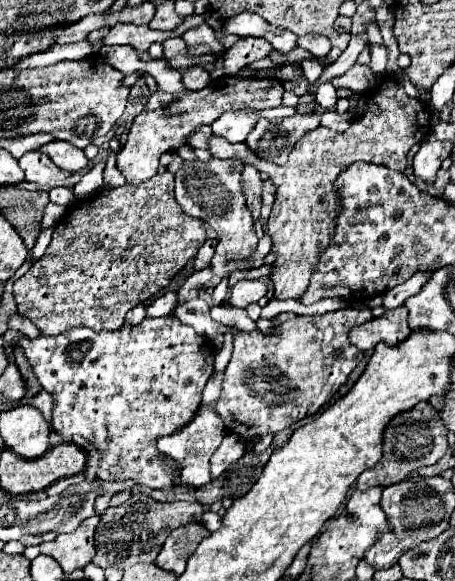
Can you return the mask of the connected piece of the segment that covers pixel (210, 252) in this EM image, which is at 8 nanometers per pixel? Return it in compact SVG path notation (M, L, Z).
M206 240L204 242L204 246L198 250L198 254L194 258L194 268L196 270L202 270L202 268L206 268L210 264L210 260L214 256L214 250L216 250L216 244L218 244L216 240Z

